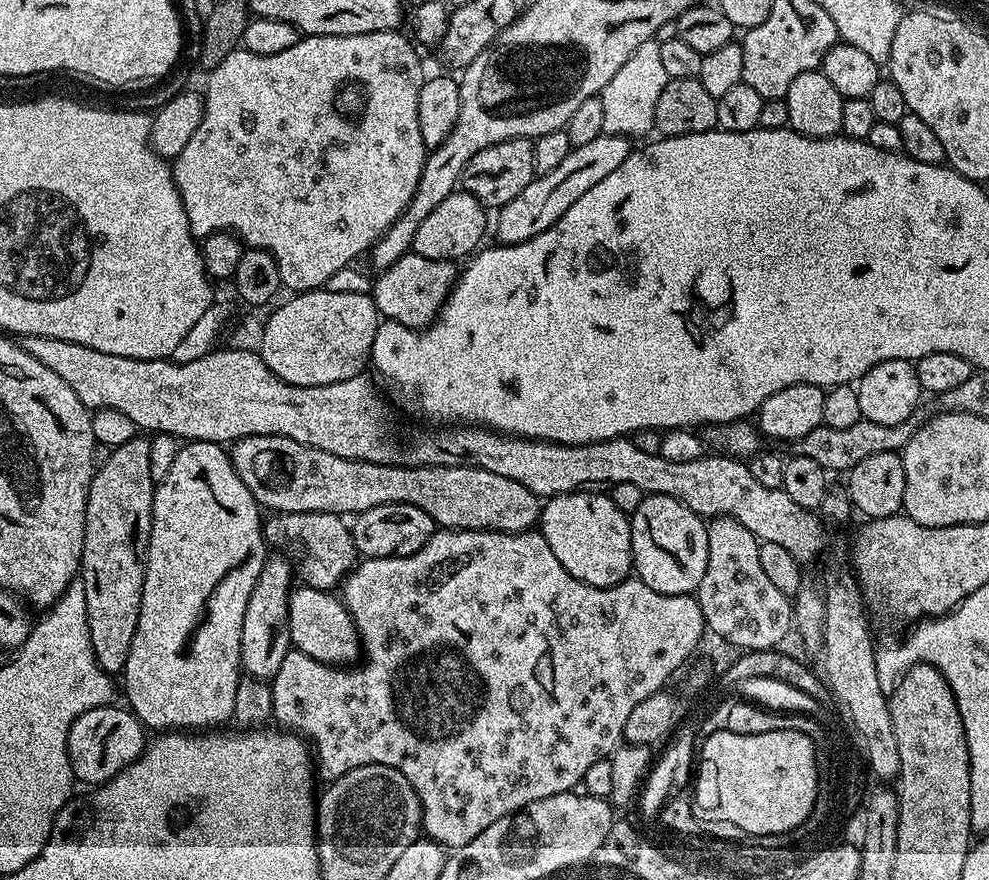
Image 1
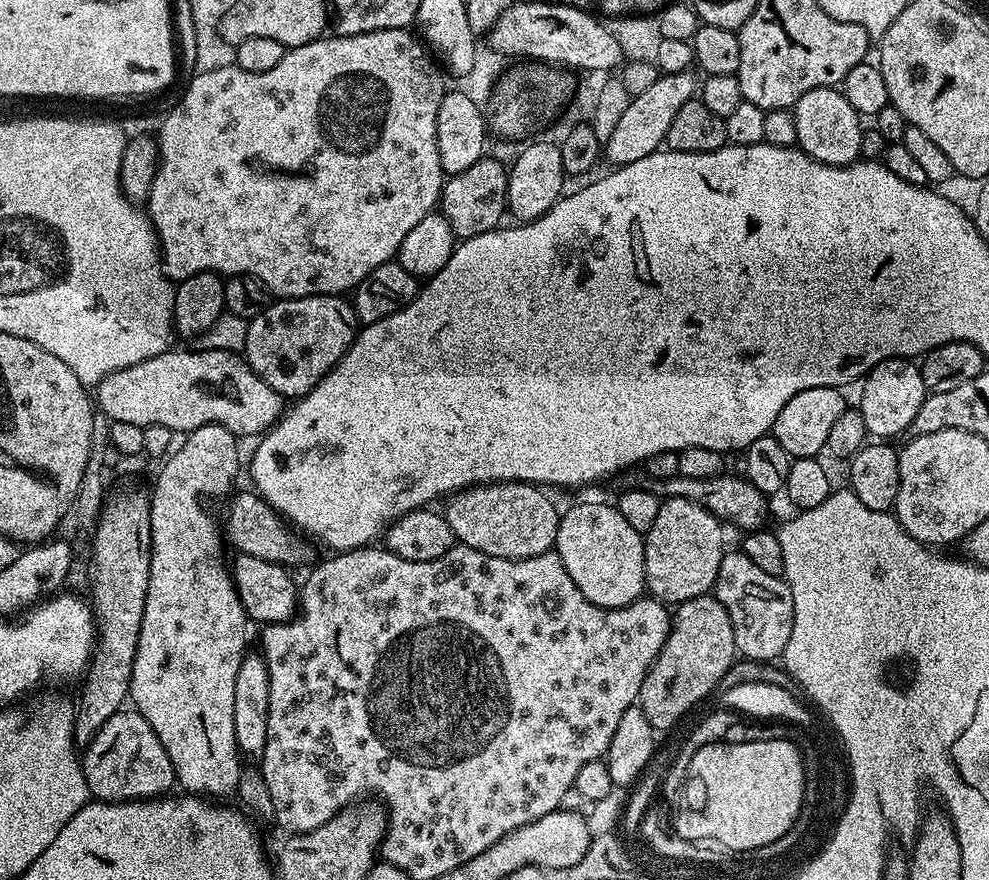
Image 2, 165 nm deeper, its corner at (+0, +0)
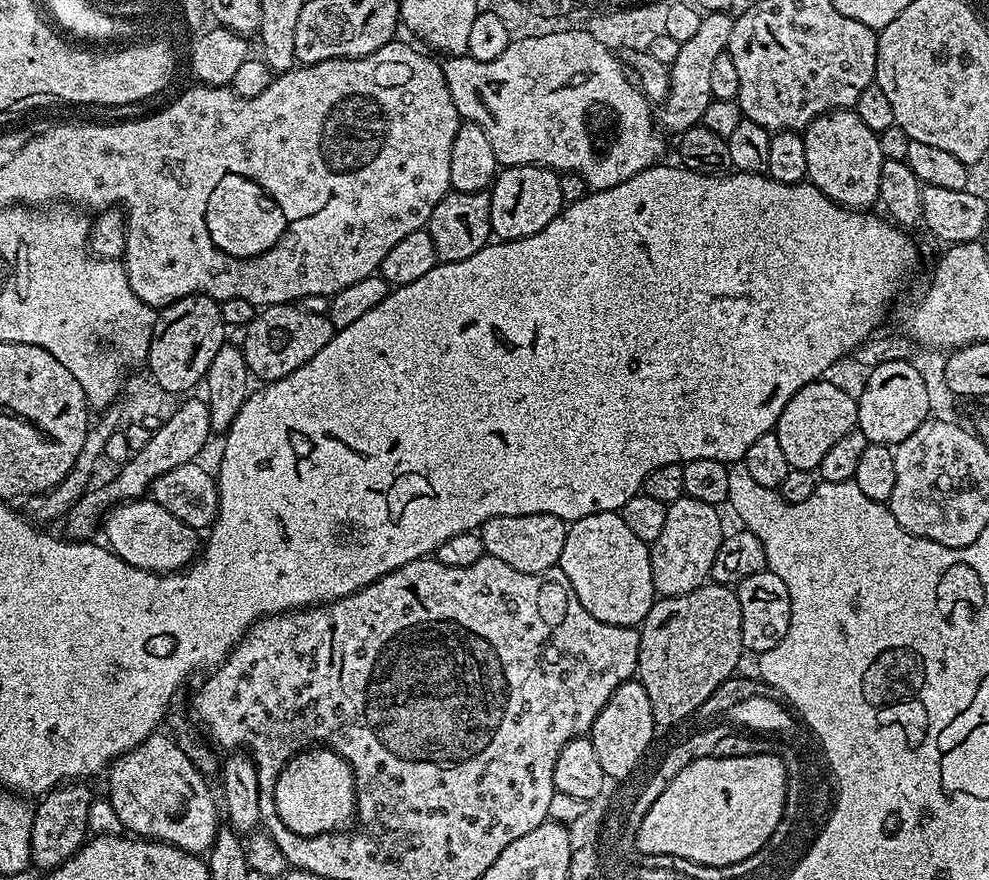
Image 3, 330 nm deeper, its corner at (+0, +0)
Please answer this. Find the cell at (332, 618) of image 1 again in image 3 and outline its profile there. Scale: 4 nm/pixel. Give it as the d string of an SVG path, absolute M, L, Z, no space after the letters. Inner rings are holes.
M151 498L123 501L109 509L102 520L103 539L113 554L147 572L179 572L196 559L202 540L197 529L186 526Z

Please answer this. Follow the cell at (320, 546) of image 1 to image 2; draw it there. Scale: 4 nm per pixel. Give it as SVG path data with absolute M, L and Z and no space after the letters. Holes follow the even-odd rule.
M237 491L227 501L229 504L228 509L224 512L224 520L222 516L223 539L227 543L229 540L237 548L235 551L241 556L262 558L271 564L285 566L306 563L312 556L313 545L303 535L293 531L281 517L277 516L276 511L261 496L256 495L255 491L247 491L240 493Z

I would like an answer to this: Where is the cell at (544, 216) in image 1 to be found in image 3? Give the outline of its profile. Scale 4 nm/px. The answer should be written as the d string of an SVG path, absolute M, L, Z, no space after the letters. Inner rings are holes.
M727 11L704 12L695 35L680 42L678 58L674 58L668 69L670 90L658 108L658 124L665 133L679 134L703 121L706 106L710 106L712 101L710 73L714 58L724 52L730 42L733 17L728 15Z

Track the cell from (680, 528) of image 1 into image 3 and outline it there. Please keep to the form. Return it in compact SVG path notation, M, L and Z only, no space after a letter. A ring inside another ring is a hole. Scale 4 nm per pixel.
M686 495L668 505L666 523L650 546L652 577L661 597L690 594L690 590L700 588L711 577L714 554L718 554L718 546L726 535L716 512L719 512L717 505L698 502Z

